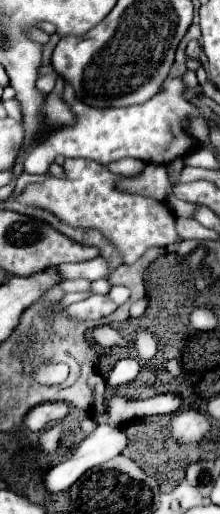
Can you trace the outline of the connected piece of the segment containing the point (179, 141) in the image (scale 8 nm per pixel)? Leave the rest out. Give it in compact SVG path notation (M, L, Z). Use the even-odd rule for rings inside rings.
M180 77L168 79L160 89L162 91L158 91L152 99L148 99L142 105L130 105L130 107L118 107L118 109L96 109L96 107L88 107L80 103L74 97L72 87L66 85L64 97L74 109L78 121L70 127L56 129L50 135L46 135L40 141L40 145L26 155L24 159L26 173L36 173L36 175L46 173L56 155L84 157L102 165L108 165L122 157L136 157L142 161L168 165L176 157L182 157L184 153L194 149L194 143L190 137L186 137L182 125L192 117L202 117L202 111L182 97L184 83Z

